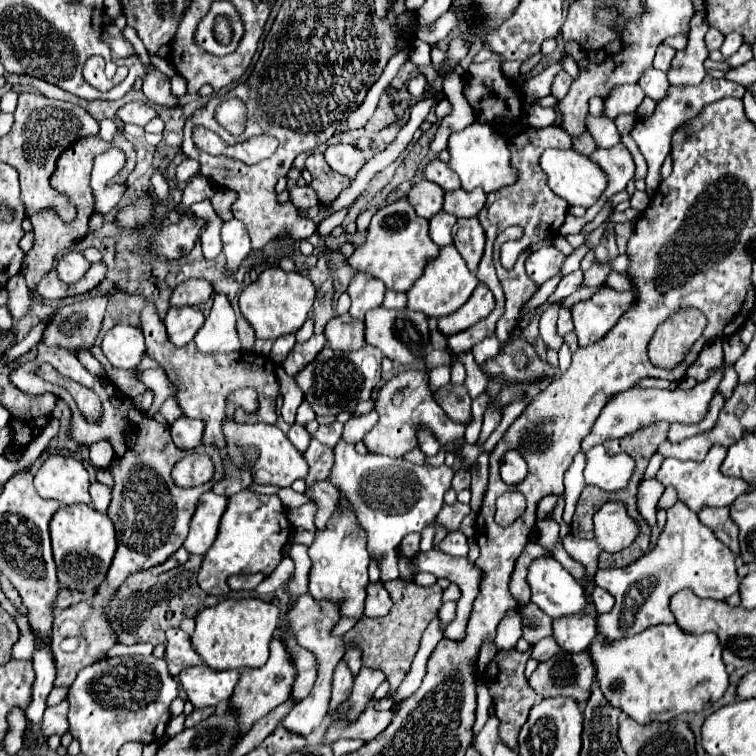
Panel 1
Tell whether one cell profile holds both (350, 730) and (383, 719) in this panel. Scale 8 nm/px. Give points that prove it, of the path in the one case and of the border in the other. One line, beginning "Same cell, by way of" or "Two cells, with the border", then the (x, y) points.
Same cell, by way of (369, 727)

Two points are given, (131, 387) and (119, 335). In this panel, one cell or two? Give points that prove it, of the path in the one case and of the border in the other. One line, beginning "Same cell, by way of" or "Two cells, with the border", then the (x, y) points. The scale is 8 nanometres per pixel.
Two cells, with the border (101, 348), (102, 352), (104, 353), (104, 356), (106, 356), (108, 362), (110, 362), (112, 366), (119, 369), (135, 371)

